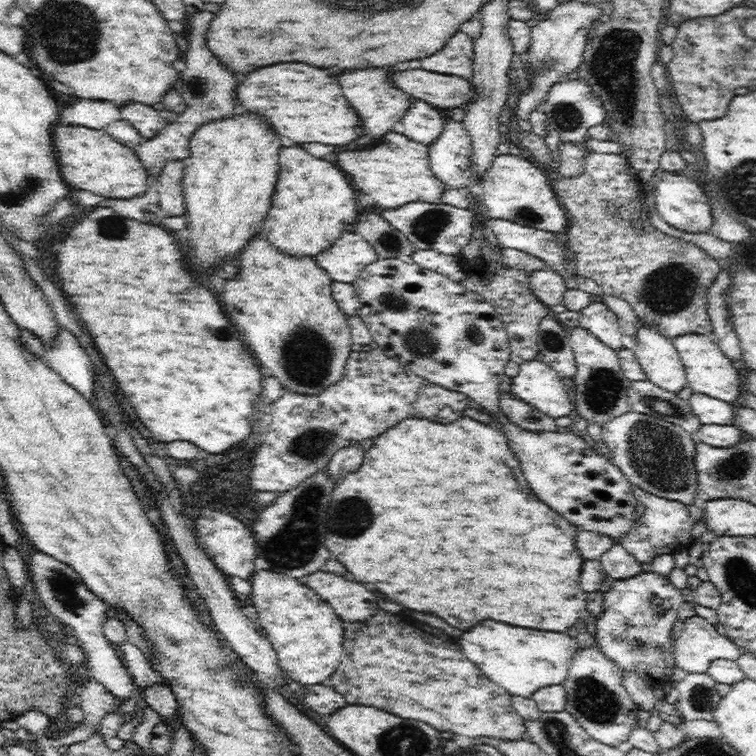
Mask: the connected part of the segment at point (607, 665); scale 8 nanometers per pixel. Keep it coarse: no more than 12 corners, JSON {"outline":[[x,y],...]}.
{"outline":[[597,646],[577,650],[565,710],[614,747],[639,726],[640,706]]}

